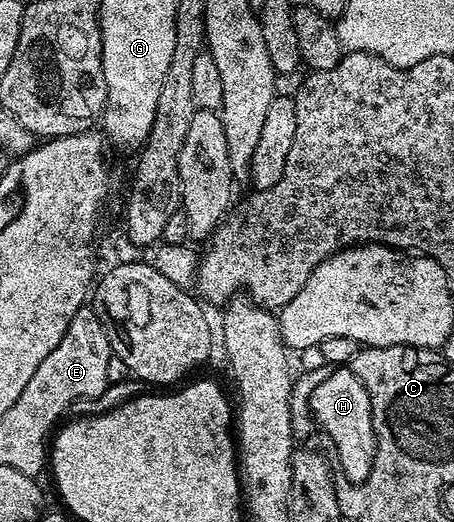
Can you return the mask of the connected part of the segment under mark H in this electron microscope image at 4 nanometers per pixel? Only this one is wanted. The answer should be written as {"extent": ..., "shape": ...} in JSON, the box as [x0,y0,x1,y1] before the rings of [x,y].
{"extent":[308,367,376,484],"shape":[[[337,367],[328,372],[327,377],[321,381],[308,394],[309,407],[317,424],[329,435],[335,449],[335,458],[344,477],[350,484],[363,484],[374,469],[376,453],[376,437],[372,427],[372,401],[369,399],[365,387],[347,367]]]}

